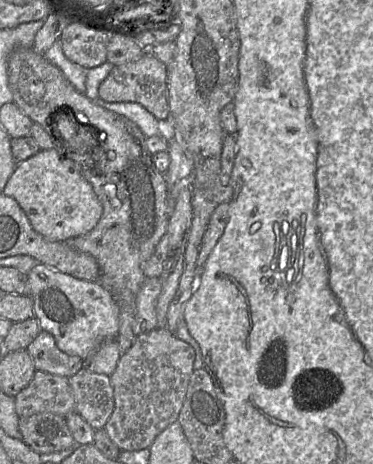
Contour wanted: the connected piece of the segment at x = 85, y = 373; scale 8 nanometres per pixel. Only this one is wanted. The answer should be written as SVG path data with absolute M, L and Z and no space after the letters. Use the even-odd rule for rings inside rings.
M83 367L68 382L75 402L74 412L94 430L103 429L114 409L110 377Z

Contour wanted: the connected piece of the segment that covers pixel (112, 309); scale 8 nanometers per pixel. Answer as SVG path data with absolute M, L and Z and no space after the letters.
M42 263L32 268L27 277L34 317L43 331L53 335L62 352L85 361L104 342L116 339L119 331L119 305L100 282L81 280Z

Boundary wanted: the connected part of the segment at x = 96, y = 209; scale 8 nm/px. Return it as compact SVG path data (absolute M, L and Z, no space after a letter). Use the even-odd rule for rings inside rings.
M56 148L40 150L18 163L2 193L15 199L33 229L51 241L66 241L87 234L96 226L103 212L98 196L78 165Z

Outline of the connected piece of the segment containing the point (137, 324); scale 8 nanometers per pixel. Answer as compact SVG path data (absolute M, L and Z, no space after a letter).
M146 277L136 296L136 314L133 321L135 336L157 328L156 304L161 290L159 278Z

